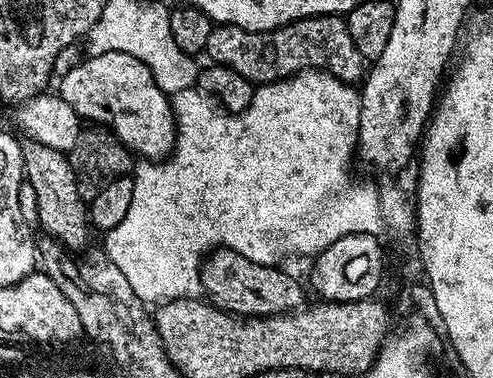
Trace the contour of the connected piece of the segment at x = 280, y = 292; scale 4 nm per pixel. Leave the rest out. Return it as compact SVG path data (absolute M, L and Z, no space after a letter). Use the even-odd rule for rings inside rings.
M219 248L203 263L201 289L209 303L234 316L280 316L307 303L306 292L294 276L271 264L254 264L244 254L231 248ZM214 256L214 257L213 257ZM211 259L211 260L210 260ZM210 295L210 296L209 296Z

